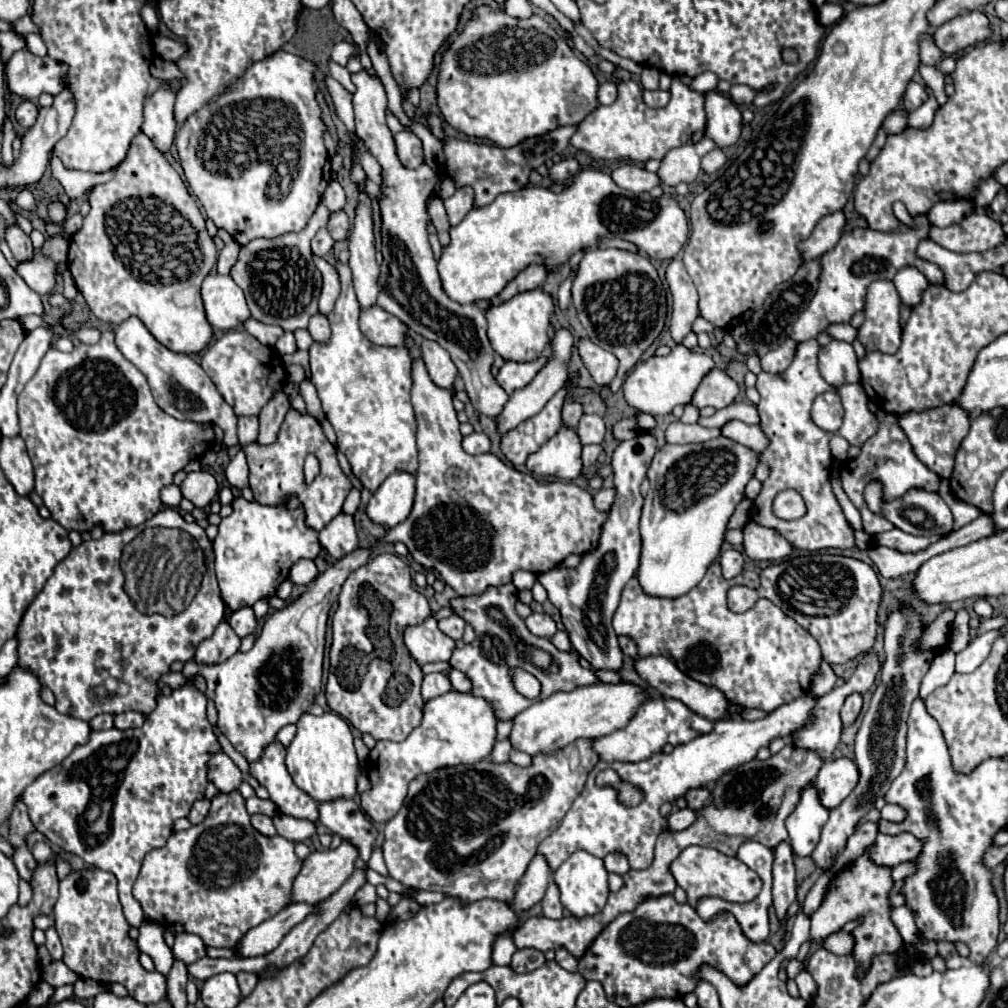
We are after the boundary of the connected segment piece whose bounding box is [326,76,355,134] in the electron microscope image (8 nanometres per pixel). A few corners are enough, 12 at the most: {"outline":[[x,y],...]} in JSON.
{"outline":[[332,76],[326,78],[336,112],[354,134],[352,94]]}

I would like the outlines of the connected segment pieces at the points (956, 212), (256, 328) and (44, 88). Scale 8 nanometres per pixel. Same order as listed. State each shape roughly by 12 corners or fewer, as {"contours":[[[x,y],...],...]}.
{"contours":[[[970,200],[938,202],[928,220],[934,226],[960,222],[974,204]],[[248,318],[244,322],[258,342],[274,348],[284,334],[280,326],[262,324]],[[18,50],[6,64],[10,94],[34,100],[64,88],[66,64]]]}

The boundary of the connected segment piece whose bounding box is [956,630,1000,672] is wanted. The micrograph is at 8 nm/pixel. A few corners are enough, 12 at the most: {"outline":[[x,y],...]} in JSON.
{"outline":[[990,630],[956,654],[956,672],[974,672],[1000,636]]}

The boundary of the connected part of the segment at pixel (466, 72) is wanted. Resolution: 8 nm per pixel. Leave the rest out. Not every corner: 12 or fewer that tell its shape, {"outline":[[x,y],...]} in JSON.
{"outline":[[480,6],[442,58],[438,106],[510,148],[598,106],[568,42]]}

